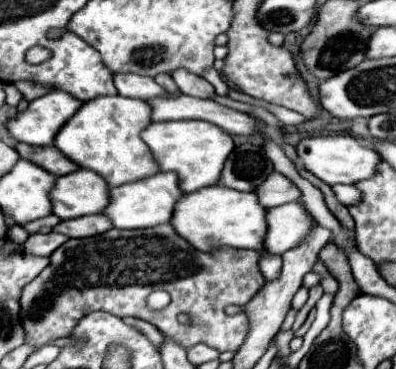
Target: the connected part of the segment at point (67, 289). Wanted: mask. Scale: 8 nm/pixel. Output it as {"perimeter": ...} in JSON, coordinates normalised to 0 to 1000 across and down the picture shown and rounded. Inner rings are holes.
{"perimeter":[[[402,607],[386,618],[356,618],[356,623],[295,623],[280,618],[260,634],[230,640],[230,645],[199,645],[199,650],[169,650],[154,661],[129,694],[124,721],[58,780],[53,797],[53,878],[63,889],[63,932],[104,943],[114,932],[139,927],[144,916],[179,911],[199,867],[240,840],[275,846],[301,862],[354,862],[374,870],[407,905],[422,916],[442,916],[462,943],[482,943],[503,927],[568,954],[568,949],[604,949],[614,932],[614,916],[624,911],[624,851],[604,840],[593,856],[573,851],[578,829],[614,835],[654,786],[669,775],[669,753],[654,732],[654,699],[659,683],[649,678],[598,678],[598,672],[553,672],[533,688],[513,688],[492,672],[482,672],[462,645],[442,634],[442,623],[427,607]],[[386,786],[417,786],[432,802],[432,824],[402,846],[376,840],[366,829],[361,802],[371,808]],[[467,846],[477,856],[472,878],[447,873],[447,856]]]}

